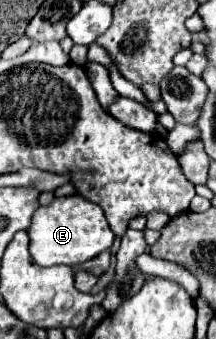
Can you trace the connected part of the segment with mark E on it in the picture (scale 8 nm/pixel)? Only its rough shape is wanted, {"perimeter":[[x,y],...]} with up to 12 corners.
{"perimeter":[[79,194],[39,206],[27,232],[39,266],[83,264],[115,240]]}

